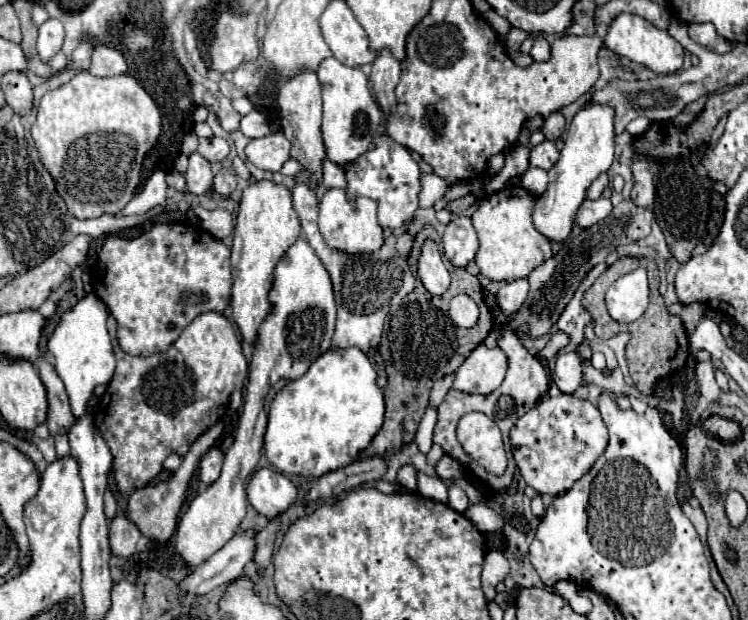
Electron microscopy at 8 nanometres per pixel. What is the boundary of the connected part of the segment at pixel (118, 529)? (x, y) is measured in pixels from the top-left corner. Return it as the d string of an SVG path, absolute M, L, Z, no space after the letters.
M125 511L117 513L115 519L111 519L109 543L111 543L111 551L115 555L119 555L119 557L133 555L139 539L141 539L141 531L139 531L139 527L135 527L135 523L131 523L131 519L127 519Z

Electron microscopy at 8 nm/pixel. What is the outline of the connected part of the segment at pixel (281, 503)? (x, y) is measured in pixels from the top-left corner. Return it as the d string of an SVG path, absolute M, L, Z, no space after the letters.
M257 469L247 485L247 497L257 513L273 519L297 501L297 487L279 471Z

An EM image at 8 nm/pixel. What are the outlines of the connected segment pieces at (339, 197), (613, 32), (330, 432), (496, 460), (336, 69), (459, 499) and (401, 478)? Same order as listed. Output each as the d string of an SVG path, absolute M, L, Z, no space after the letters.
M329 189L325 193L325 197L321 199L321 205L319 205L319 229L321 229L325 241L331 247L335 247L339 251L345 251L345 253L373 253L383 245L383 227L379 227L379 221L377 221L375 201L363 197L363 199L355 199L355 203L351 203L347 199L345 189Z
M631 13L619 15L611 23L611 29L605 37L605 47L609 47L617 55L621 55L633 63L645 65L647 69L655 71L657 75L671 75L683 67L683 47L679 45L679 41L673 39L667 31L657 29L653 23L649 23L647 19L643 19L639 15L631 15Z
M357 347L329 349L309 367L309 371L301 379L289 381L275 395L269 409L269 425L265 433L265 457L283 473L317 479L327 471L351 465L381 429L383 415L383 391L377 387L377 371L373 369L367 355Z
M467 413L457 425L457 439L463 449L477 459L489 473L503 475L507 457L499 427L483 413Z
M329 57L319 65L317 77L323 87L321 133L327 157L337 165L355 161L367 151L367 147L371 147L375 135L379 135L379 123L383 123L383 113L371 95L367 75L359 67L347 67L335 57Z
M451 485L451 487L449 487L449 505L451 505L457 513L465 513L465 511L469 509L467 493L465 493L459 485Z
M411 465L401 467L401 471L397 473L397 481L411 493L417 491L417 471Z

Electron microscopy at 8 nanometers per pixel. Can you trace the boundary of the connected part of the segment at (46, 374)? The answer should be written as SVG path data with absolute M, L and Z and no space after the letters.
M39 355L39 359L33 363L39 369L39 377L47 389L47 425L51 435L57 435L59 431L67 431L73 425L73 415L69 409L69 399L63 387L63 381L59 379L55 367L49 363L45 355Z

